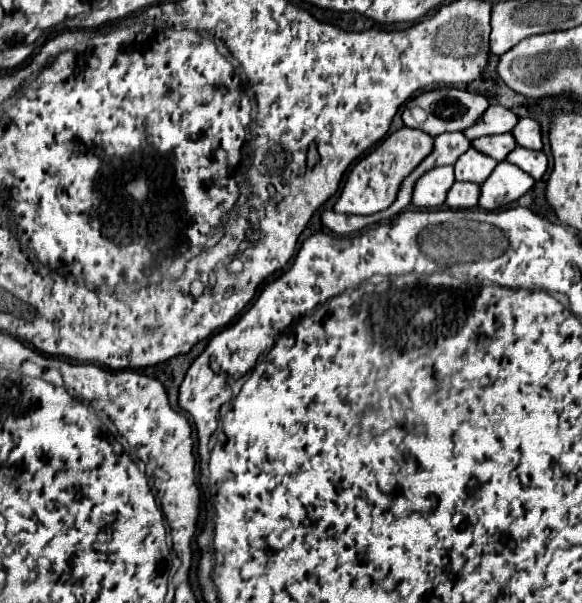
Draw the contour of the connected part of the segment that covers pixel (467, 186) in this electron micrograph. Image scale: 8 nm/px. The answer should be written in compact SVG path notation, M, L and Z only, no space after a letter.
M456 181L448 191L446 205L452 209L472 209L478 205L478 197L480 197L480 185Z

